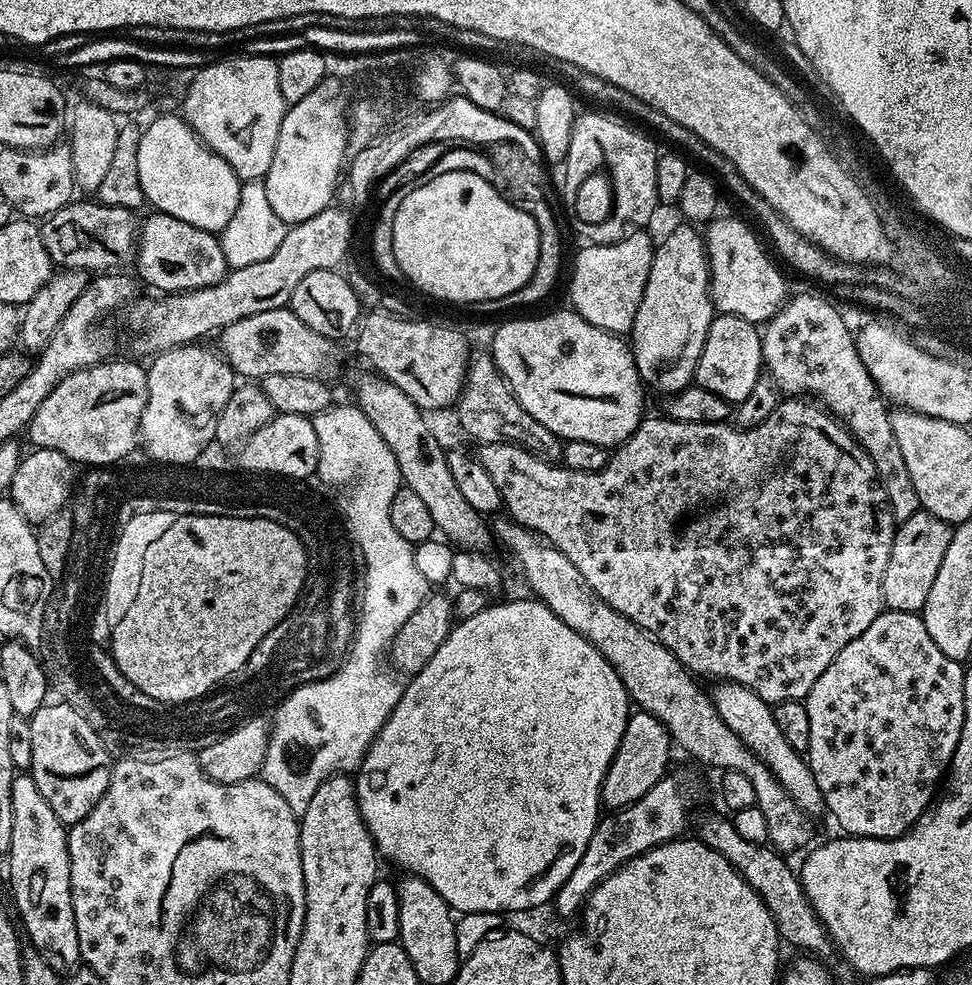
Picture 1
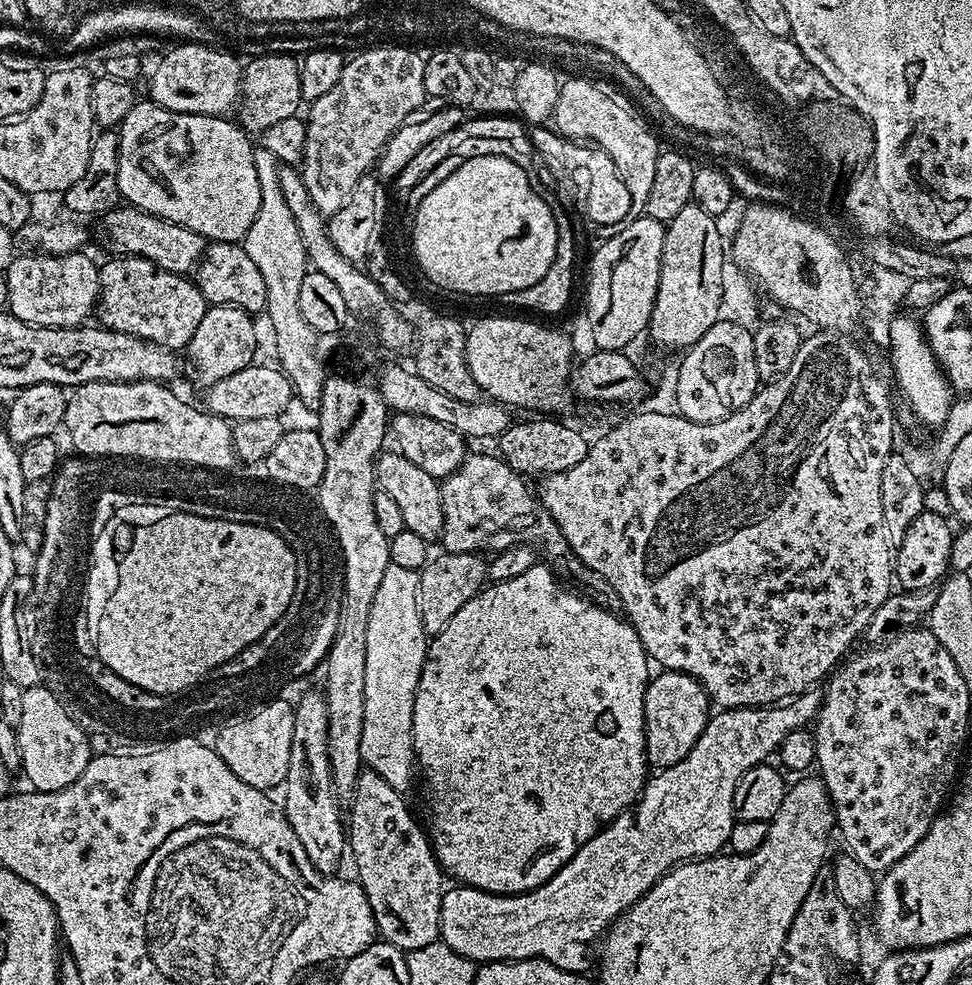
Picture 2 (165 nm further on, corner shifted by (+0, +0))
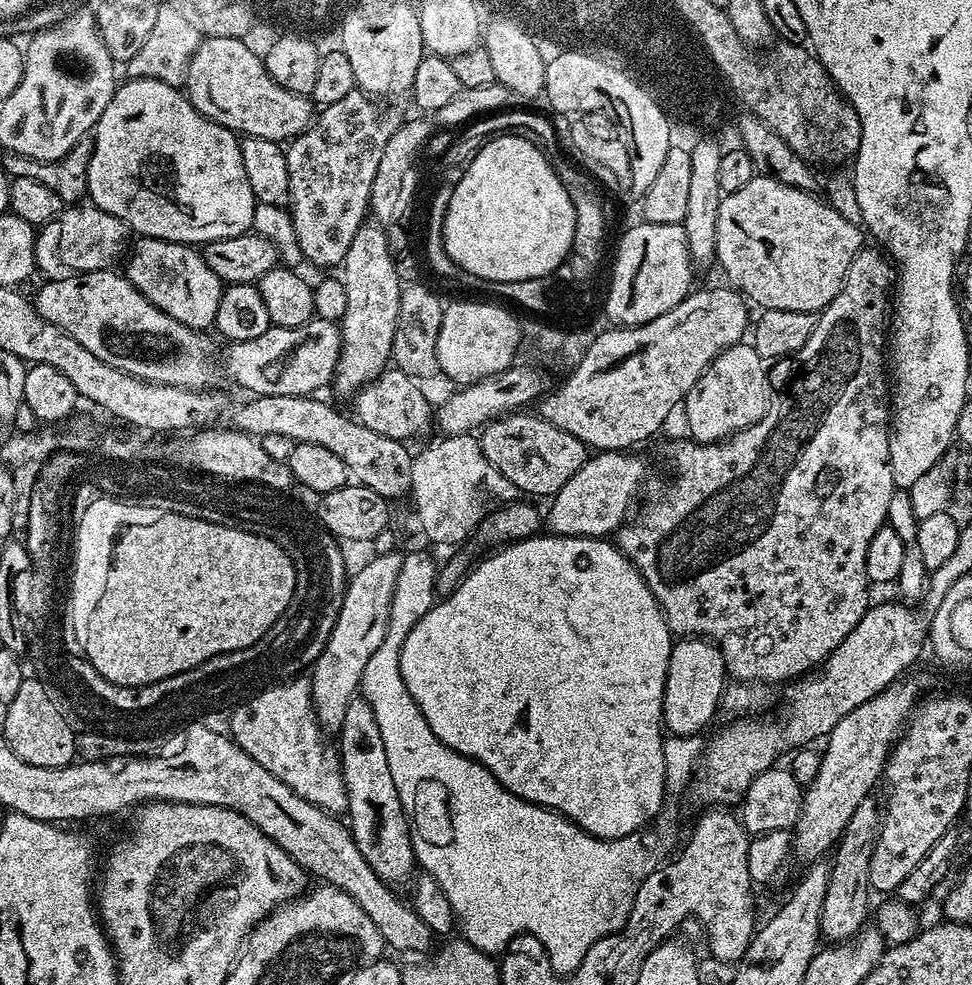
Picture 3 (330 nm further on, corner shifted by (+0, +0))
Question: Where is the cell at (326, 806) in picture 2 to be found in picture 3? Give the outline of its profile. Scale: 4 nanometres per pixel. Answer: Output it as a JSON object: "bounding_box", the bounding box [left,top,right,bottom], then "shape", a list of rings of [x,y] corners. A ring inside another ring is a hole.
{"bounding_box":[310,551,404,734],"shape":[[[395,551],[381,556],[373,555],[371,559],[347,581],[344,601],[330,638],[310,669],[312,709],[316,712],[316,721],[321,729],[328,734],[339,733],[342,718],[346,718],[346,706],[350,706],[360,692],[360,679],[366,670],[366,662],[370,662],[374,650],[382,646],[382,638],[386,638],[386,626],[390,622],[394,586],[398,582],[398,572],[402,570],[404,556]]]}

